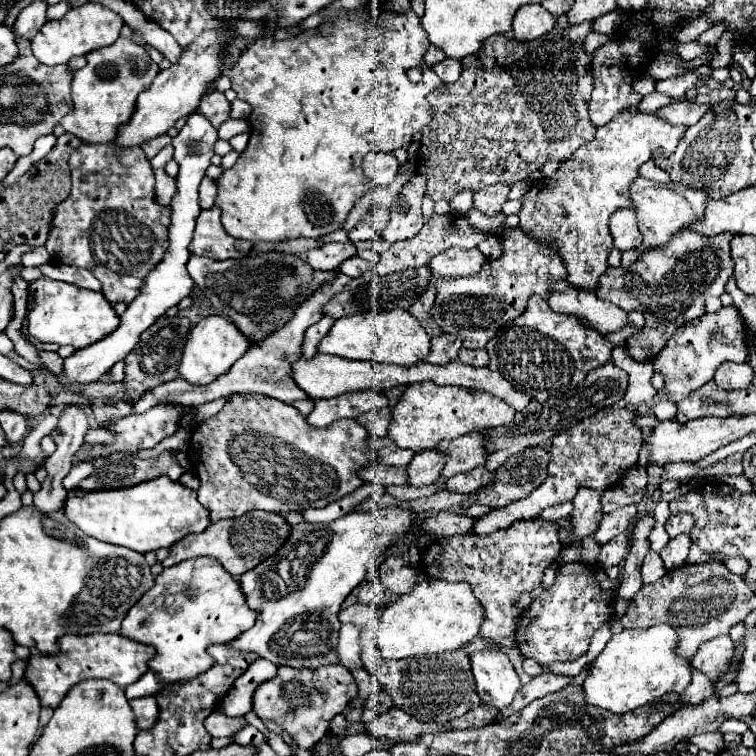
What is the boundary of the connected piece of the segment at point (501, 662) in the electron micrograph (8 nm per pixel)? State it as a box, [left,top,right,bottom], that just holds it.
[470,650,520,708]

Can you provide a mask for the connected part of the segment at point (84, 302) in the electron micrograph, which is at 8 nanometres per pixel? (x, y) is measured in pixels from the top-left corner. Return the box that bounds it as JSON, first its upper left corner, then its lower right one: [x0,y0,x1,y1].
[26,278,120,348]

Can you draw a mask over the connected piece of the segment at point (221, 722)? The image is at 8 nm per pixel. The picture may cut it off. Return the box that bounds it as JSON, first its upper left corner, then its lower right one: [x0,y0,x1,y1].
[206,712,240,738]

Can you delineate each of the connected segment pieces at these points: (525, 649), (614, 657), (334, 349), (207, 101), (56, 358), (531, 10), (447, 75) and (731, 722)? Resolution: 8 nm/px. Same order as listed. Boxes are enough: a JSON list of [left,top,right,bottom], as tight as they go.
[[516,562,614,664],[582,624,692,714],[318,310,430,366],[198,92,230,126],[40,350,62,374],[514,4,556,42],[432,58,460,84],[719,719,747,735]]

